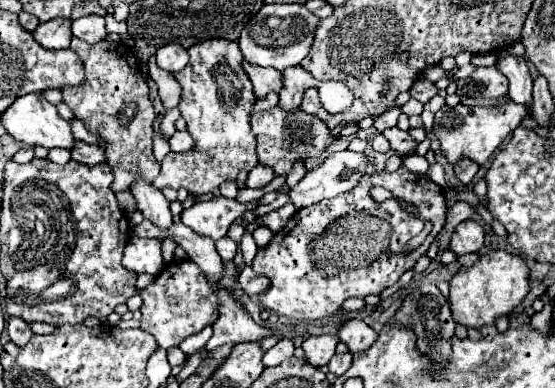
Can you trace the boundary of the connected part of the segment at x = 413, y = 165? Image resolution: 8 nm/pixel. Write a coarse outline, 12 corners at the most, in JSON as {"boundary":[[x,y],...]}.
{"boundary":[[411,154],[402,166],[417,174],[425,174],[429,166],[425,157]]}

